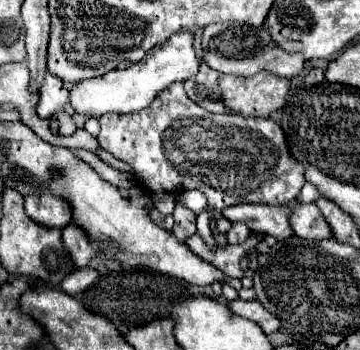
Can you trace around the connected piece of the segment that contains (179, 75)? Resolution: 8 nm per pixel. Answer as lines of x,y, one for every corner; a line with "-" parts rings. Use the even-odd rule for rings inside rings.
178,31
158,47
146,53
146,57
126,69
114,69
102,77
84,79
76,83
70,91
70,103
76,109
76,113
90,113
94,117
100,117
104,113
136,113
144,107
150,107
150,103
170,87
170,83
184,83
192,75
198,73
202,59
194,51
194,31

